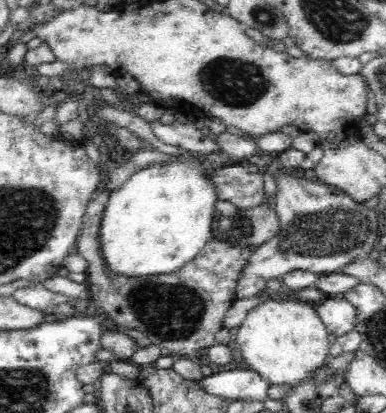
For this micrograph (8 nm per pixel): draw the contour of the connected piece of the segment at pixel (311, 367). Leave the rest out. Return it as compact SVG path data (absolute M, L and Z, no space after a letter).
M265 300L247 312L233 344L239 346L250 369L261 374L271 386L291 384L295 388L315 376L315 370L329 358L327 336L326 326L307 301Z

